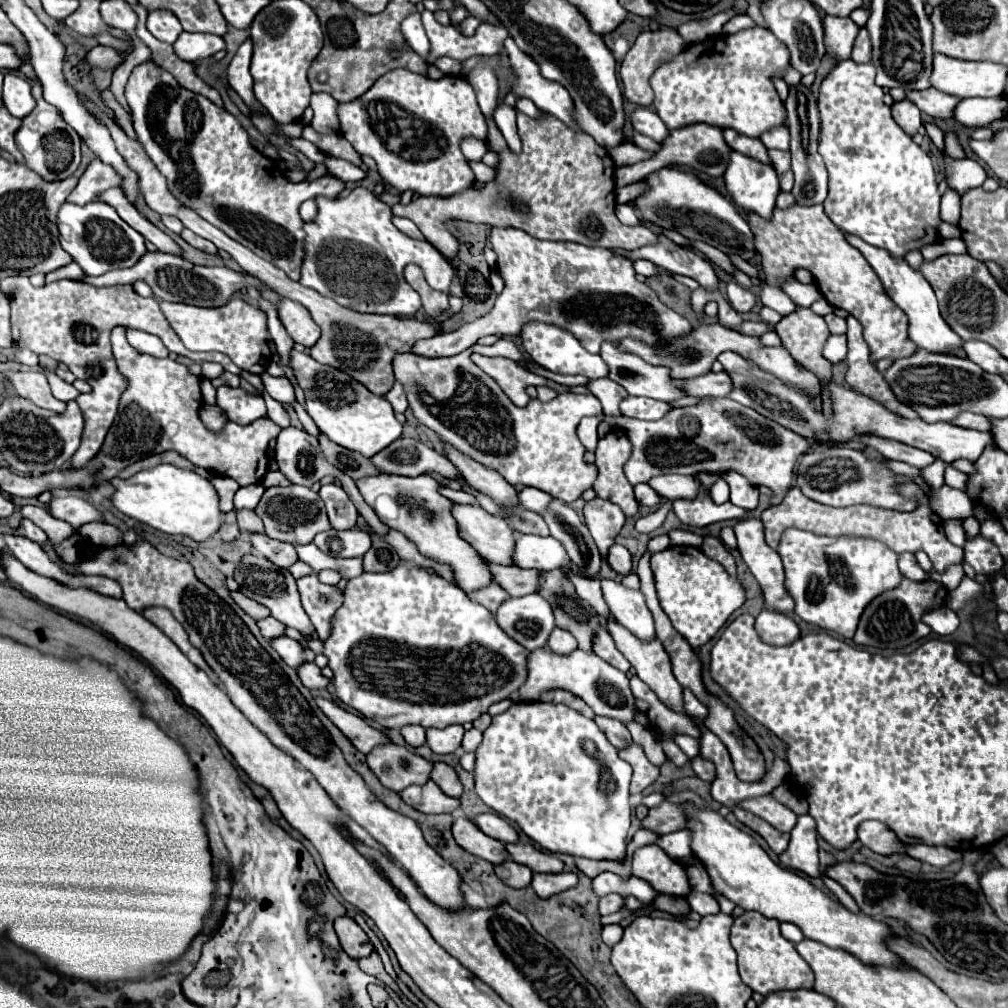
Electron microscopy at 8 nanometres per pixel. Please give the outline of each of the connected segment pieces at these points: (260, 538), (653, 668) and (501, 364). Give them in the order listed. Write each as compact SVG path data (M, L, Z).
M251 534L249 538L251 538L253 548L257 552L265 554L273 564L277 564L277 566L291 566L293 562L297 562L297 550L293 548L293 544L273 540L267 534Z
M607 622L607 628L609 628L609 634L613 636L617 648L621 650L621 654L631 662L631 666L635 668L635 674L657 694L657 698L667 706L671 708L673 712L679 712L679 714L685 714L685 708L683 708L683 688L681 684L675 680L673 672L671 672L671 660L669 660L669 654L665 652L663 644L661 642L641 642L639 638L635 638L627 628L623 628L621 624L617 622Z
M471 354L471 360L483 372L487 372L491 378L495 378L499 382L499 386L503 388L503 392L517 406L527 406L529 404L531 398L525 392L525 386L529 386L529 384L533 384L533 386L548 386L558 393L569 392L569 387L558 384L543 376L537 376L537 374L521 368L517 362L501 358L501 356L489 358L489 356L481 356L481 354Z

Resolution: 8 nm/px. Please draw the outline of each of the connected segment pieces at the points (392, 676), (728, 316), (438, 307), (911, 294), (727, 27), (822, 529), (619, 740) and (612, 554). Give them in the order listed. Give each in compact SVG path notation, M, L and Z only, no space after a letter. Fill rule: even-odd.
M399 564L397 568L393 568L391 572L385 572L385 574L367 574L367 572L363 572L361 576L351 578L345 586L345 602L337 610L331 628L333 628L331 636L323 642L325 644L323 654L329 658L329 668L335 672L333 684L337 688L337 696L347 706L355 708L365 718L377 720L385 728L401 728L401 726L407 726L407 724L421 724L423 728L429 728L429 726L445 728L449 724L473 722L475 718L485 714L491 704L501 702L501 700L509 698L515 690L519 690L525 684L525 678L527 678L529 650L521 648L521 644L517 644L505 632L501 632L501 626L495 622L495 616L485 606L473 602L465 592L461 592L459 586L455 586L453 582L447 582L443 576L439 576L437 572L431 572L431 570Z
M703 292L703 296L705 296L705 300L707 302L711 302L711 300L717 302L718 304L718 320L719 323L724 327L738 327L744 321L742 316L736 312L729 304L728 301L723 298L723 294L721 292Z
M407 266L405 268L405 278L415 278L413 280L413 288L423 298L423 310L425 310L427 316L431 316L433 320L437 320L443 312L449 310L447 296L443 292L437 292L433 288L429 288L429 284L423 278L423 272L417 266Z
M847 234L849 244L853 244L855 248L859 248L859 252L865 256L865 260L875 268L885 292L889 294L889 298L907 314L909 318L909 338L919 346L925 348L927 352L937 352L937 354L953 354L953 350L961 348L963 340L949 328L949 324L945 324L945 320L939 314L939 306L937 306L937 298L933 288L929 286L929 282L917 272L913 270L905 260L895 260L891 258L891 254L887 250L875 248L867 242L863 242L857 236Z
M740 14L730 19L723 26L722 32L729 35L745 28L752 28L753 26L756 26L756 23L747 14Z
M901 482L897 484L901 494L907 494L907 498L915 500L917 506L913 512L897 512L897 510L887 510L887 508L873 508L865 504L849 506L849 508L833 508L825 504L817 504L815 500L809 500L797 486L791 488L783 502L777 506L769 506L767 510L761 512L761 522L765 526L765 542L771 548L777 548L781 540L781 532L785 528L799 528L799 530L809 530L819 536L847 536L847 538L871 538L877 542L883 542L887 548L893 552L919 552L923 550L929 560L933 562L935 572L943 574L949 566L953 564L963 564L963 550L951 544L943 532L943 524L939 516L933 516L933 510L929 508L929 496L927 492L917 486L915 482Z
M595 716L595 722L597 722L599 730L607 736L607 740L615 744L617 750L627 748L633 742L625 724L621 724L617 720L611 720L611 718L601 718L601 716Z
M615 544L611 550L609 550L609 556L607 556L607 562L609 562L609 566L617 572L617 574L621 574L621 576L625 576L625 574L629 574L631 572L631 554L629 554L629 550L625 548L625 546L619 546L619 544Z

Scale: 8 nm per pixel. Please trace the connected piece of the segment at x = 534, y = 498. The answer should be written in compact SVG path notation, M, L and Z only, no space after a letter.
M527 486L527 488L523 488L523 490L519 492L519 502L521 502L521 506L527 508L527 510L531 510L531 512L537 512L537 514L543 514L543 512L549 508L551 500L553 500L553 496L549 496L549 494L543 492L543 490L531 488L531 486Z

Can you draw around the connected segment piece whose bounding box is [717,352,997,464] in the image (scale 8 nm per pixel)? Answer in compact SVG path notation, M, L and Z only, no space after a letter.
M723 352L717 360L723 364L723 370L729 372L729 376L733 380L735 390L729 394L731 400L757 410L759 414L779 422L781 426L805 436L809 442L819 438L831 446L835 442L851 440L855 434L875 434L881 438L891 438L891 440L921 448L921 450L933 454L935 458L941 458L947 464L957 460L957 458L965 458L969 462L975 462L987 446L997 446L991 432L979 432L979 430L969 430L969 428L965 430L965 428L949 424L949 422L929 424L921 418L905 420L905 418L897 416L895 412L889 412L887 408L883 408L879 402L875 402L867 396L861 396L857 392L851 392L845 386L835 386L835 384L831 384L831 398L833 398L835 414L833 414L833 420L825 420L823 414L817 414L813 410L809 398L803 392L783 384L773 374L763 372L761 368L757 368L749 360L741 358L739 354Z

